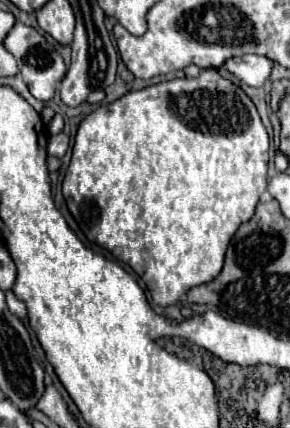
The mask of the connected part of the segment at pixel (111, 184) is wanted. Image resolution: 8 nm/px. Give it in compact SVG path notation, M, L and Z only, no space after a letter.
M203 69L199 77L181 77L181 79L171 79L171 81L163 81L157 85L149 85L137 91L129 91L121 99L113 103L103 103L99 109L89 113L79 123L79 129L75 135L71 165L63 179L63 197L67 201L71 215L75 217L81 231L85 233L85 237L91 243L97 243L99 247L113 253L113 257L119 259L121 263L129 265L145 281L153 301L161 307L169 307L177 303L181 295L185 295L191 287L209 283L211 279L219 275L231 237L235 235L241 223L253 217L255 205L267 187L267 163L269 163L269 137L267 137L267 131L259 119L259 113L253 101L245 95L241 87L221 77L219 71Z

